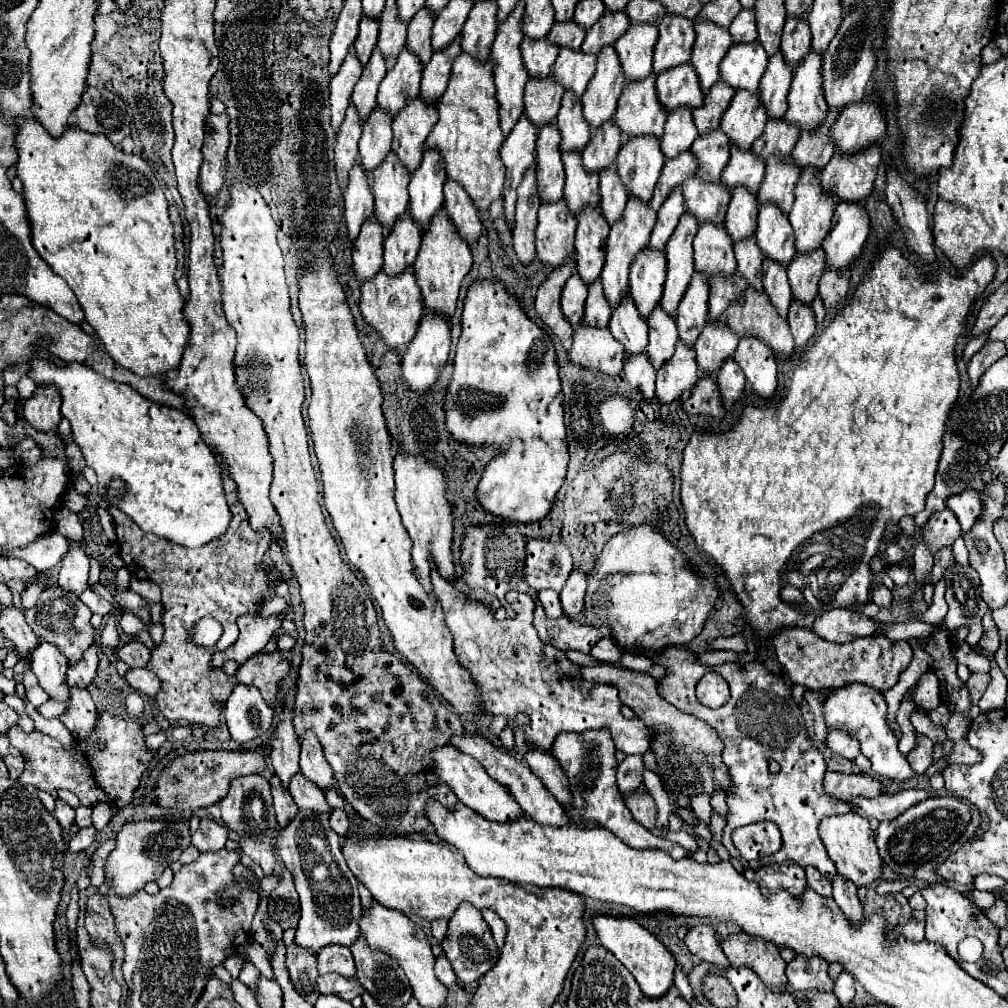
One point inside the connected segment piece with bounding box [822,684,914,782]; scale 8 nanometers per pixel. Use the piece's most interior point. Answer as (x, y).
(861, 712)

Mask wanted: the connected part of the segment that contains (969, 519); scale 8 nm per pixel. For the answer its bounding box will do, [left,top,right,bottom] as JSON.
[946,490,982,534]

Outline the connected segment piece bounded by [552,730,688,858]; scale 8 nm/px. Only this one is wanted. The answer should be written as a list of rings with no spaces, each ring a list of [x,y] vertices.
[[[586,730],[580,734],[580,738],[556,738],[554,746],[552,746],[552,756],[560,762],[562,770],[566,772],[566,776],[570,778],[572,784],[572,796],[574,802],[572,806],[566,810],[566,814],[570,816],[570,820],[574,824],[580,822],[580,818],[590,818],[600,822],[604,828],[612,830],[618,838],[622,838],[626,844],[634,846],[634,848],[656,848],[656,850],[664,850],[666,854],[670,854],[672,858],[684,858],[688,854],[686,848],[682,848],[680,844],[668,842],[656,834],[652,834],[650,830],[642,828],[642,824],[638,824],[632,816],[630,810],[624,804],[624,798],[616,786],[616,758],[614,758],[614,744],[610,740],[608,732],[594,732],[594,730]]]

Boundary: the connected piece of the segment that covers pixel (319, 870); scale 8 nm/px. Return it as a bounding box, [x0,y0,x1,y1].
[276,812,362,952]

